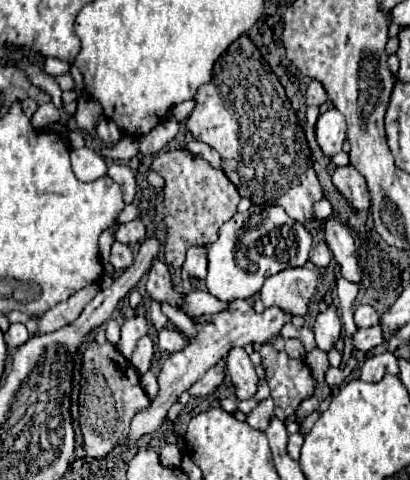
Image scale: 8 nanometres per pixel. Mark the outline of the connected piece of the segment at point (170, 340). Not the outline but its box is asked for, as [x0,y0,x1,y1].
[157,327,185,353]

